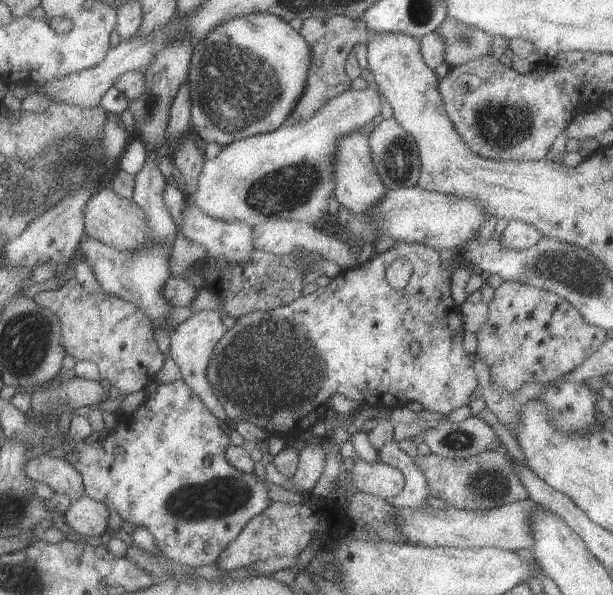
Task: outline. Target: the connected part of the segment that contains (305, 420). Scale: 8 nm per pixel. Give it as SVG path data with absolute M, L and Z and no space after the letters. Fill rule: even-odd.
M395 242L389 251L379 253L372 260L365 262L365 264L360 264L358 268L341 272L337 277L333 277L331 284L324 288L317 288L313 294L301 296L290 304L275 308L273 311L258 311L238 320L235 327L230 330L225 339L217 346L216 356L213 358L210 369L212 384L216 388L221 403L228 411L230 420L238 423L248 421L257 424L261 428L268 430L272 436L278 436L283 439L298 439L303 433L312 430L319 420L325 418L327 411L331 408L329 401L337 393L343 394L350 401L358 402L359 405L366 405L371 410L381 408L395 410L410 402L418 402L423 405L424 410L436 412L437 416L441 416L441 413L446 416L455 409L469 405L470 396L477 389L479 380L476 378L474 363L469 358L470 354L463 347L464 321L459 308L455 306L451 291L453 270L450 272L443 268L444 261L440 260L440 251L420 243ZM397 258L409 260L414 269L409 283L402 290L394 290L386 280L387 268ZM413 340L419 342L421 347L421 353L416 358L411 354L410 350Z

